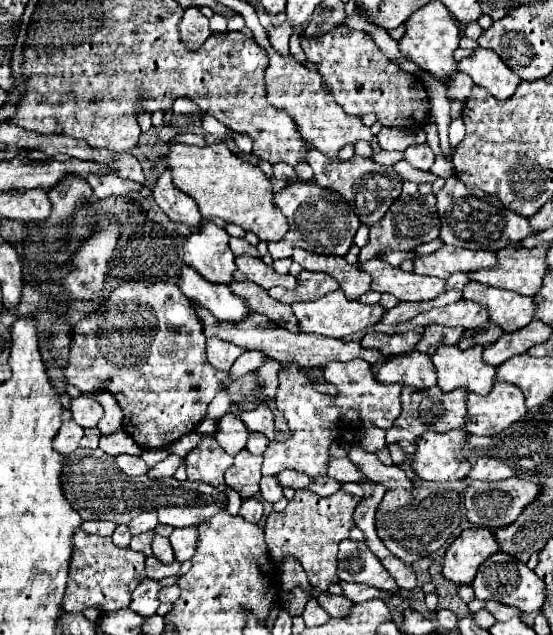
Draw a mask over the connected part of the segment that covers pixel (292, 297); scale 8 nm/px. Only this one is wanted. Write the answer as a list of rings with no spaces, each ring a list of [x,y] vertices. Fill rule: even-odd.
[[[302,272],[298,276],[298,286],[294,290],[284,290],[284,288],[270,288],[270,296],[286,302],[286,304],[294,304],[294,302],[310,302],[310,300],[318,300],[320,296],[334,292],[338,288],[338,284],[334,282],[334,278],[320,274],[320,272]]]

